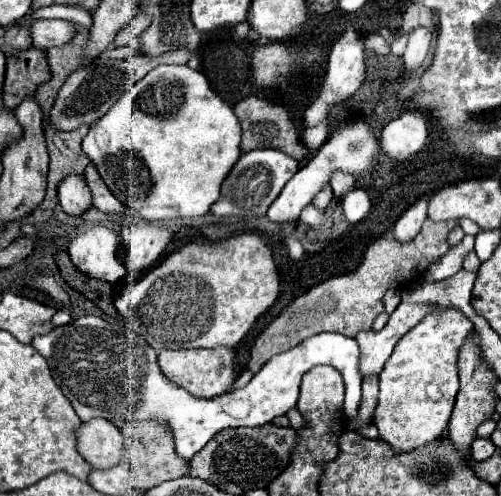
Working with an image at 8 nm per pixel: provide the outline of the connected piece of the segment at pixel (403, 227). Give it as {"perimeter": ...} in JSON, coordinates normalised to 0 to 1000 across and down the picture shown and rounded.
{"perimeter":[[[838,401],[826,413],[818,413],[798,433],[798,442],[790,446],[790,454],[786,454],[786,478],[794,486],[818,486],[818,482],[826,482],[834,474],[834,466],[842,462],[846,442],[854,438],[850,425],[854,425],[854,401]]]}

